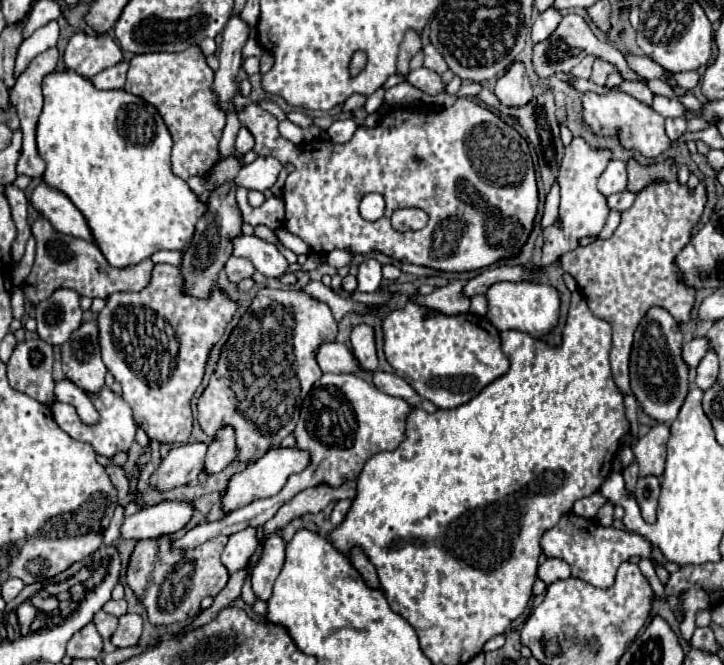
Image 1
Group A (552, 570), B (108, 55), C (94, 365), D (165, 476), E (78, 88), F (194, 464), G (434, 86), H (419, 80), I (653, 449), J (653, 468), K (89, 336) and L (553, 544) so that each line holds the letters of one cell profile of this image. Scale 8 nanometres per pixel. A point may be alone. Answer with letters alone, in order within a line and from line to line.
A
B
C K
D F
E
G H
I J
L

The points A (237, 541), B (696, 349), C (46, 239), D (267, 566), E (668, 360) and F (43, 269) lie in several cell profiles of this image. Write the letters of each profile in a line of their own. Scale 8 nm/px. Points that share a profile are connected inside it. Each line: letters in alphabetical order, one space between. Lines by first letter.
A
B
C F
D
E

